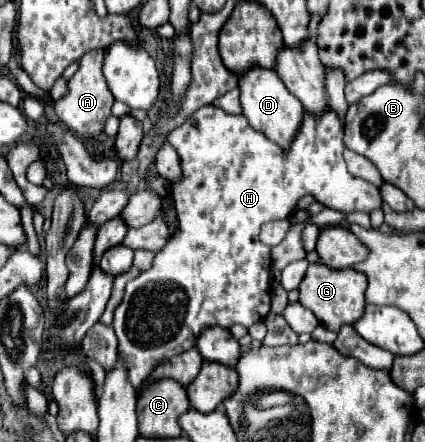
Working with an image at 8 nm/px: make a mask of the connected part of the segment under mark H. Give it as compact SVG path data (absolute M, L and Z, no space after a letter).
M209 104L191 114L183 126L175 128L167 136L181 160L181 178L171 182L179 228L169 238L165 248L155 256L151 268L127 282L123 300L115 308L113 316L113 330L119 340L119 358L127 366L128 380L135 388L149 378L151 370L159 362L165 362L173 354L181 354L183 350L195 346L195 340L203 328L231 328L237 322L249 328L269 314L271 248L259 242L259 228L263 222L287 218L293 214L299 198L307 194L311 194L323 206L343 212L361 210L369 214L381 206L379 188L349 174L345 166L343 126L343 120L333 108L325 108L323 114L311 114L305 110L291 148L283 150L263 132L253 130L241 114L231 116Z

